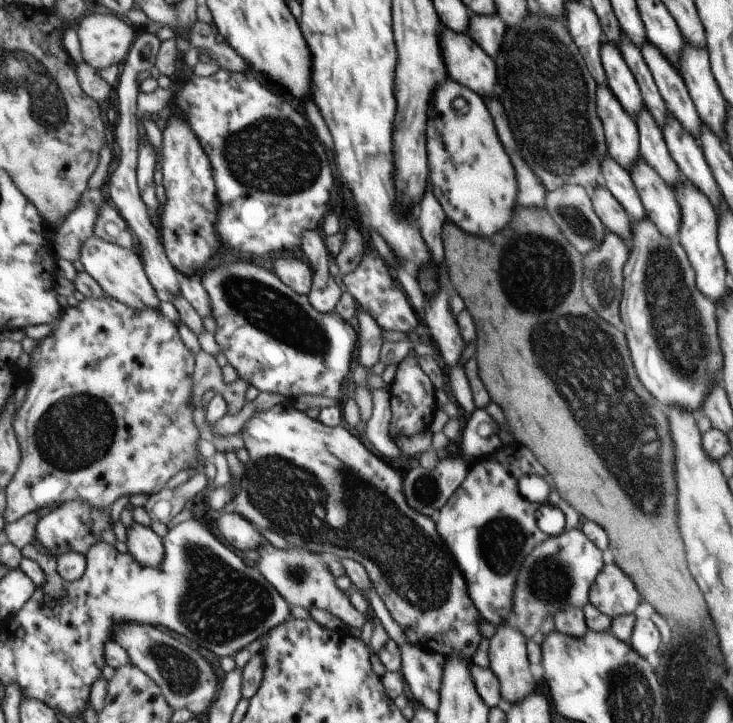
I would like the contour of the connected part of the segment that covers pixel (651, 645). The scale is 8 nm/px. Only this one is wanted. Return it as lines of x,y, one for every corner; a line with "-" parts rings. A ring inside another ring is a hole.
635,618
629,645
648,663
651,662
651,666
657,666
661,639
657,627
650,618

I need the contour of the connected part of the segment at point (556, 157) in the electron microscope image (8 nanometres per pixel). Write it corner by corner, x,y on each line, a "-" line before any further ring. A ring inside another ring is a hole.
528,10
517,28
519,30
511,30
506,26
500,49
493,58
497,66
494,92
505,108
505,116
517,150
527,166
531,162
533,174
546,191
566,184
578,184
587,190
593,189
597,184
595,176
599,174
599,162
609,152
605,150
605,130
601,128
601,119
595,114
595,81
567,32
565,18
536,15

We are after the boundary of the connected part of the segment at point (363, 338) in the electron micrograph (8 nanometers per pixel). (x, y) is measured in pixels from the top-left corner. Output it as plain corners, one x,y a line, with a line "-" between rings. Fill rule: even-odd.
359,306
356,308
356,317
358,320
356,362
363,366
367,372
371,372
371,366
379,361
380,348
383,342
381,338
382,330
367,312
363,312

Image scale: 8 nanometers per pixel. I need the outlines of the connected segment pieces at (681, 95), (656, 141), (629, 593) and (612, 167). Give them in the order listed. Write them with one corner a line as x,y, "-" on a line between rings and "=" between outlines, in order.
645,40
640,53
665,103
667,113
671,113
697,139
702,122
678,70
652,42
=
646,106
639,110
635,118
639,131
640,158
653,167
653,170
674,190
675,184
681,181
682,176
669,156
662,130
=
613,562
601,567
589,587
587,600
591,606
594,606
599,612
612,619
619,615
632,613
639,604
639,598
640,596
637,594
637,590
633,588
631,580
=
609,155
602,162
603,186
613,195
613,198
623,207
631,219
641,220
645,217
645,208
635,190
629,171

